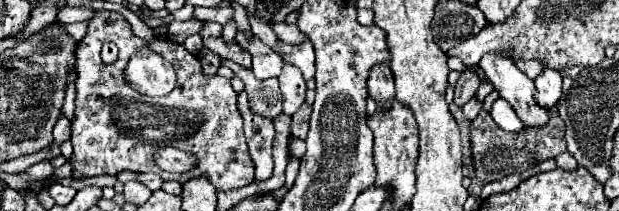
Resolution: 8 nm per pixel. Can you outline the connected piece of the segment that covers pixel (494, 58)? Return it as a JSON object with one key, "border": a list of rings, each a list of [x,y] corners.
{"border":[[[485,55],[479,65],[493,83],[493,89],[499,91],[499,97],[513,107],[525,125],[547,125],[551,111],[535,101],[533,81],[527,79],[511,59],[505,59],[505,55]]]}

